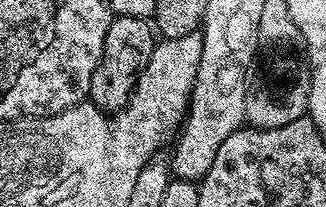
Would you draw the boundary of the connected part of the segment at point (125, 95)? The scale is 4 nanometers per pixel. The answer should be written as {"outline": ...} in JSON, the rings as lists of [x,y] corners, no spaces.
{"outline":[[[115,16],[106,32],[102,58],[92,75],[89,100],[110,115],[123,109],[134,94],[138,77],[145,69],[155,44],[156,33],[147,18]]]}

